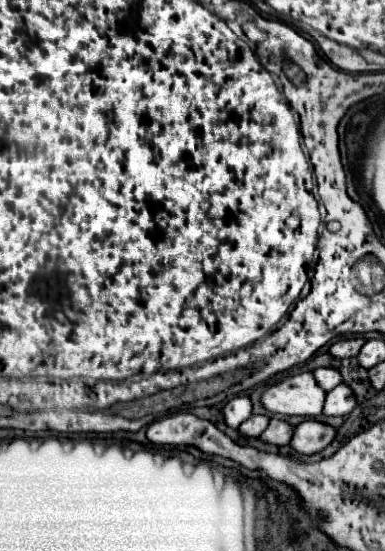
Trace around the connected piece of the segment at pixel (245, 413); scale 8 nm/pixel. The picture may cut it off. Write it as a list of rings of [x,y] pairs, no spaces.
[[[236,396],[224,406],[224,420],[232,428],[238,428],[250,414],[252,414],[252,402],[248,396]]]

